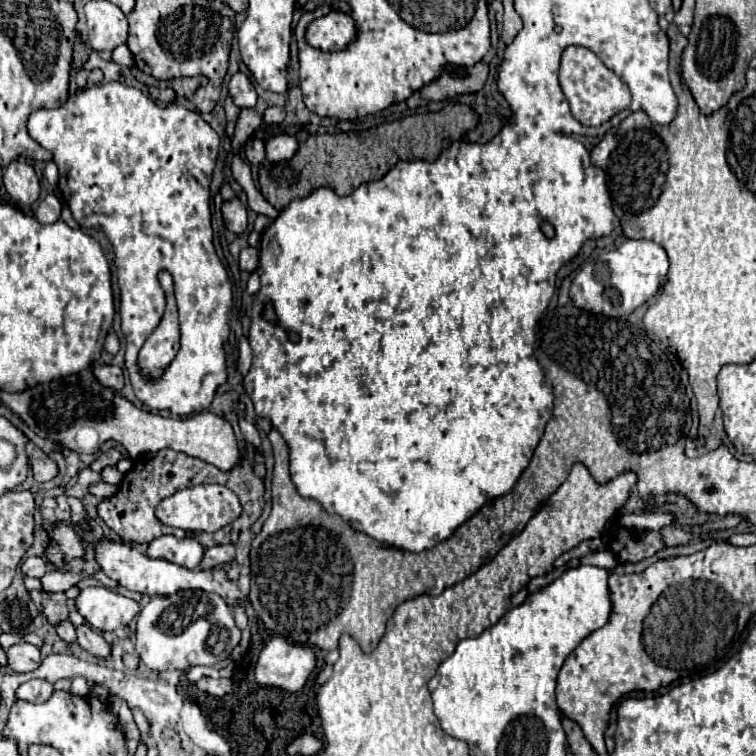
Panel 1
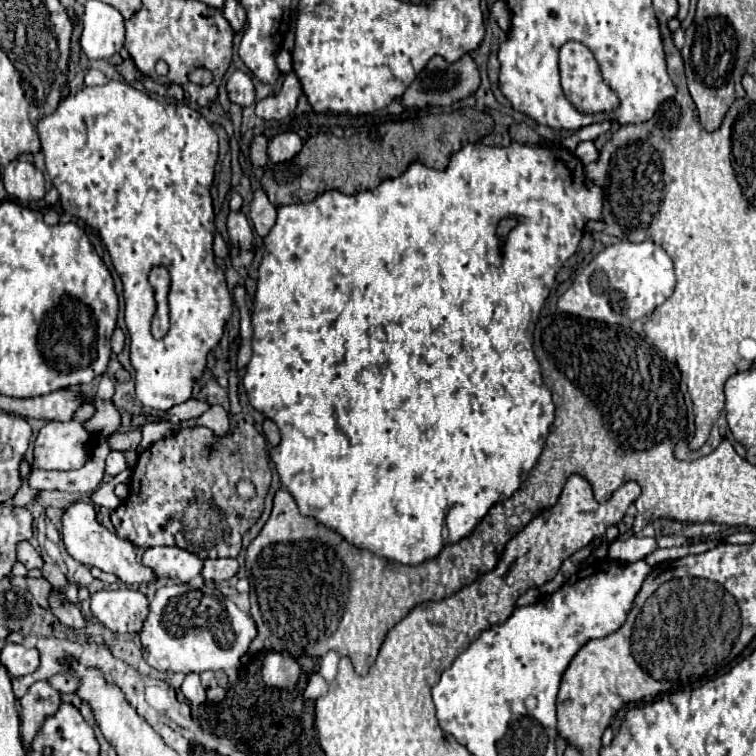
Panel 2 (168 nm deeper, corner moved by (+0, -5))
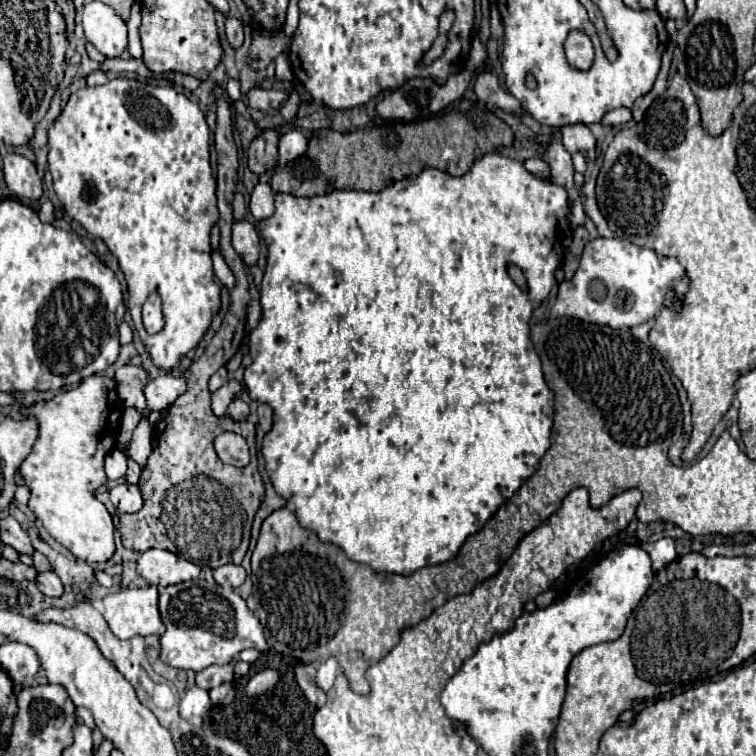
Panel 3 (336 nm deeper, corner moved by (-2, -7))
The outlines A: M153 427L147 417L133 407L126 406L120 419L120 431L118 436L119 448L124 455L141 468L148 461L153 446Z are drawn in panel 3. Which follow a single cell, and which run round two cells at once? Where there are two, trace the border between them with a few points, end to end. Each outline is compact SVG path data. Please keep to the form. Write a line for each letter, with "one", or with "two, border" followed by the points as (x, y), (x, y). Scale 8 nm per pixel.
A: two, border (145, 417), (133, 429), (130, 439), (122, 448)

